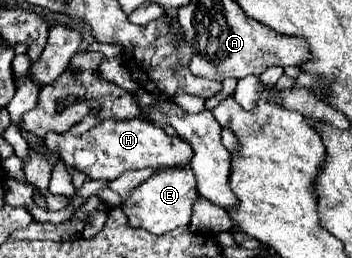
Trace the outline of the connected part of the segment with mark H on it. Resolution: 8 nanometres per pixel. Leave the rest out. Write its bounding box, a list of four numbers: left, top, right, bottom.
[46,109,192,181]

